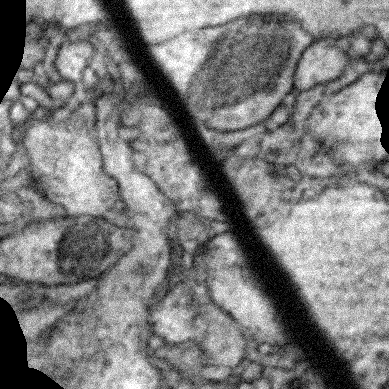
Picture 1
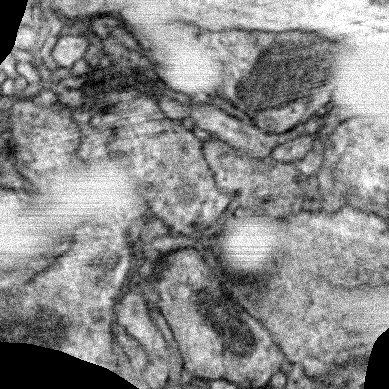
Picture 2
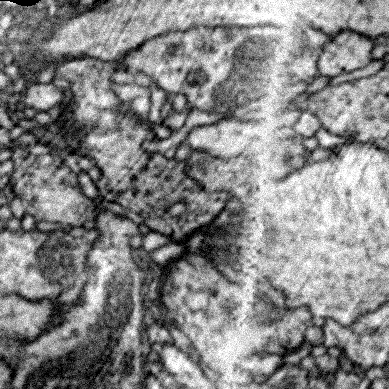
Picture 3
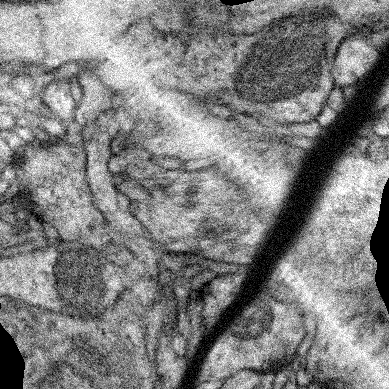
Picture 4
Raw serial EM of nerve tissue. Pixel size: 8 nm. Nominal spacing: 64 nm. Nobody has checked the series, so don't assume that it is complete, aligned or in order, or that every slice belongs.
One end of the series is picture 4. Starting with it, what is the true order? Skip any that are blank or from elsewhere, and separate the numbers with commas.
4, 1, 2, 3

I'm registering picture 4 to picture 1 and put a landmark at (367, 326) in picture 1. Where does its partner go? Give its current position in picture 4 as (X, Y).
(368, 279)

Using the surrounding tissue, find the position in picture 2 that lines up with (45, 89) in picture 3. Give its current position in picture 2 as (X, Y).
(74, 43)

